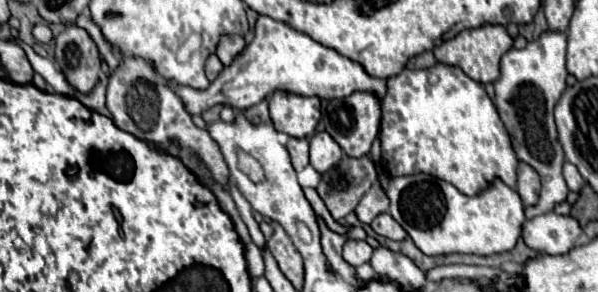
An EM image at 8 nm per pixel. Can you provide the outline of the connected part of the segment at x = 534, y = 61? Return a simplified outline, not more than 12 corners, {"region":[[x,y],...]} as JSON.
{"region":[[565,33],[501,57],[493,103],[521,161],[541,175],[527,219],[569,191],[553,107]]}

